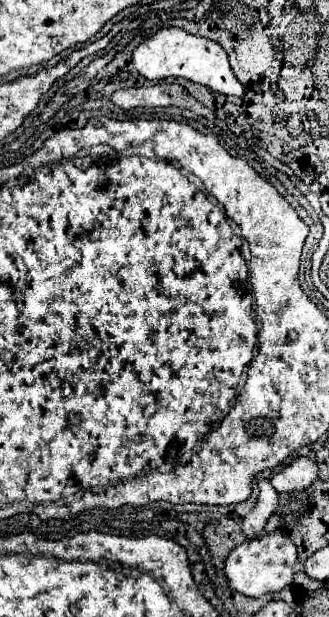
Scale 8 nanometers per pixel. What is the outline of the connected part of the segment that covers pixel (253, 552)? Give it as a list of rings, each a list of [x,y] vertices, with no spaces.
[[[264,533],[256,539],[244,541],[238,547],[234,547],[224,561],[224,575],[226,575],[228,587],[248,597],[262,597],[264,593],[280,591],[292,583],[296,557],[298,557],[298,551],[286,535]]]

